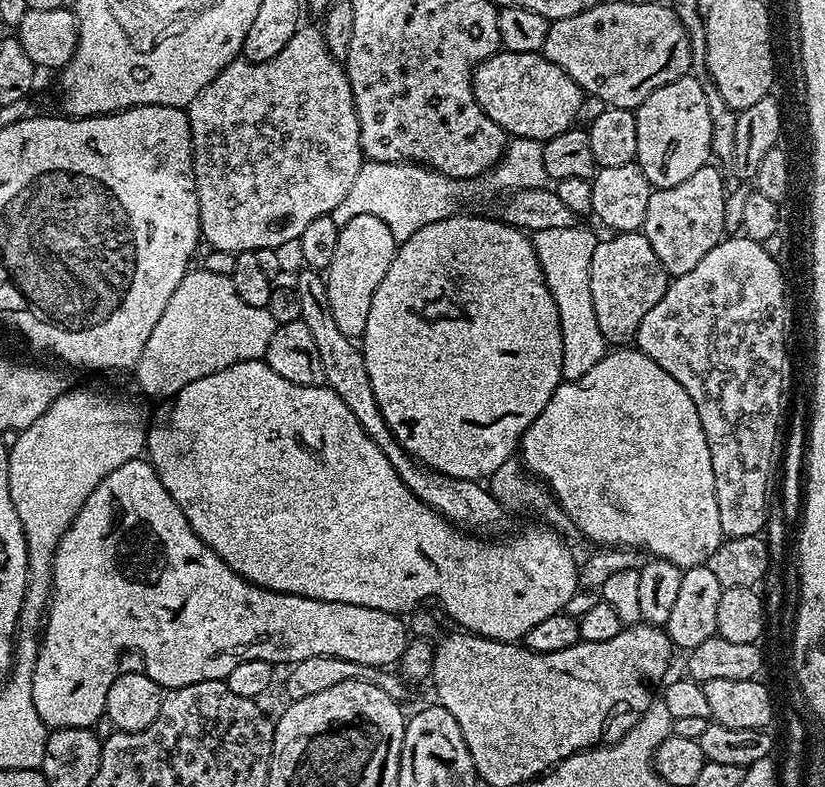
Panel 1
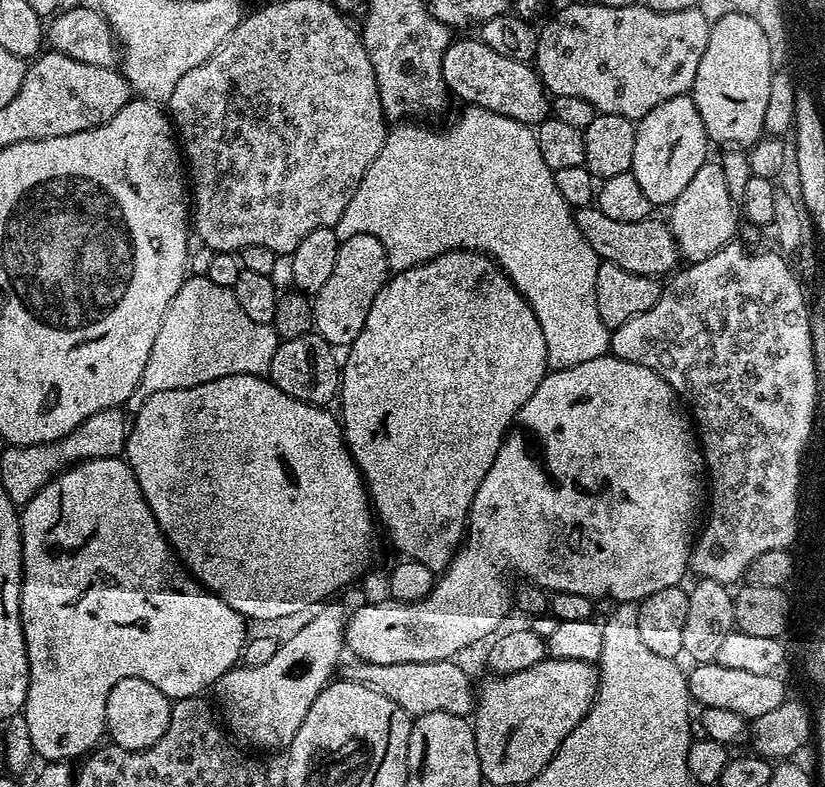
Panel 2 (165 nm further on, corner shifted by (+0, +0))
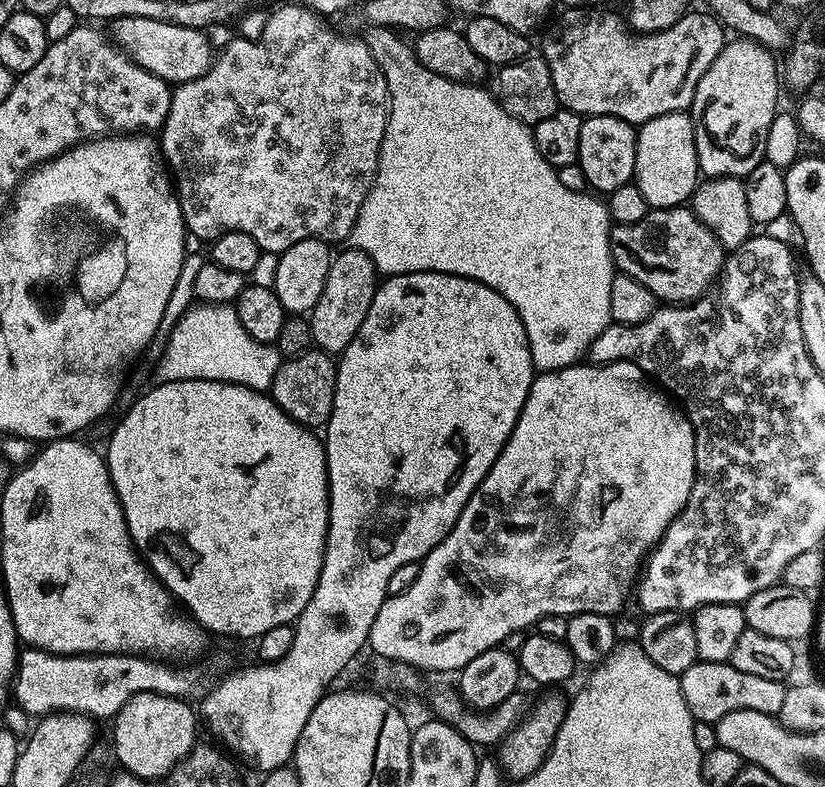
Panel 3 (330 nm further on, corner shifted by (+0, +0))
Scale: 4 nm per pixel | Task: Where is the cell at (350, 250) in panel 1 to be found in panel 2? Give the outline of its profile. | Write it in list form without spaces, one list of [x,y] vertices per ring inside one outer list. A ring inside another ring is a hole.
[[[354,234],[354,238],[346,238],[340,241],[338,258],[334,258],[334,270],[322,286],[312,297],[312,326],[315,332],[320,335],[333,349],[344,350],[349,344],[362,334],[362,326],[366,326],[366,314],[370,314],[370,305],[374,298],[378,298],[378,290],[390,279],[390,269],[386,250],[382,250],[382,242],[374,238],[374,234]]]

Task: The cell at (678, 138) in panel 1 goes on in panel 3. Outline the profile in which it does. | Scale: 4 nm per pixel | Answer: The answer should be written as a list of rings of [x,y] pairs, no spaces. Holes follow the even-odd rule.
[[[671,112],[650,118],[636,133],[634,183],[642,190],[649,209],[687,205],[696,191],[700,163],[696,157],[696,126],[688,112]]]

